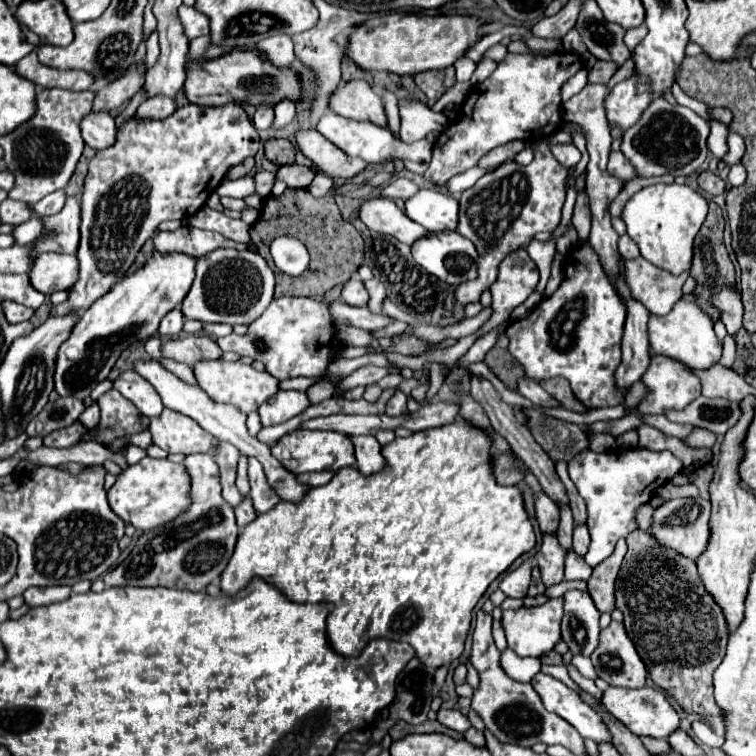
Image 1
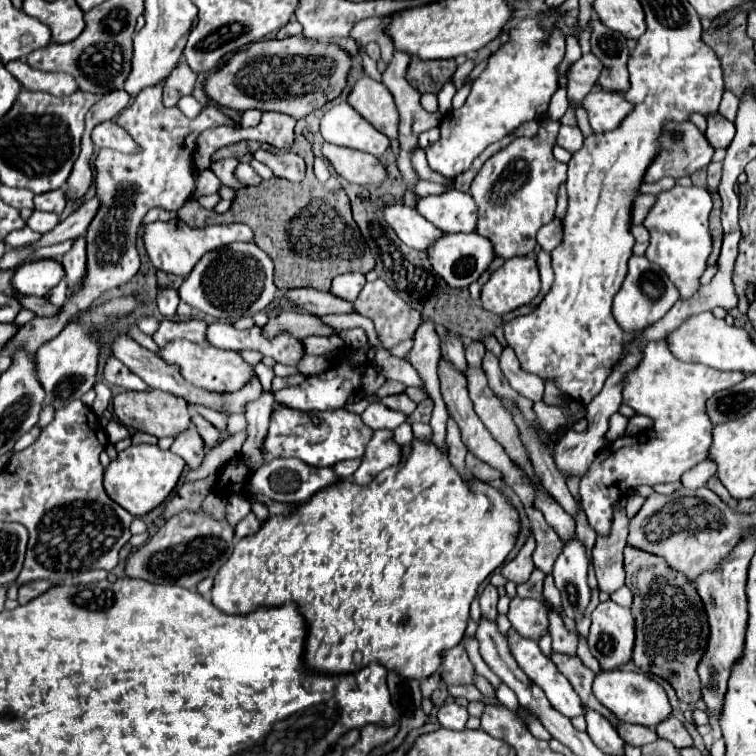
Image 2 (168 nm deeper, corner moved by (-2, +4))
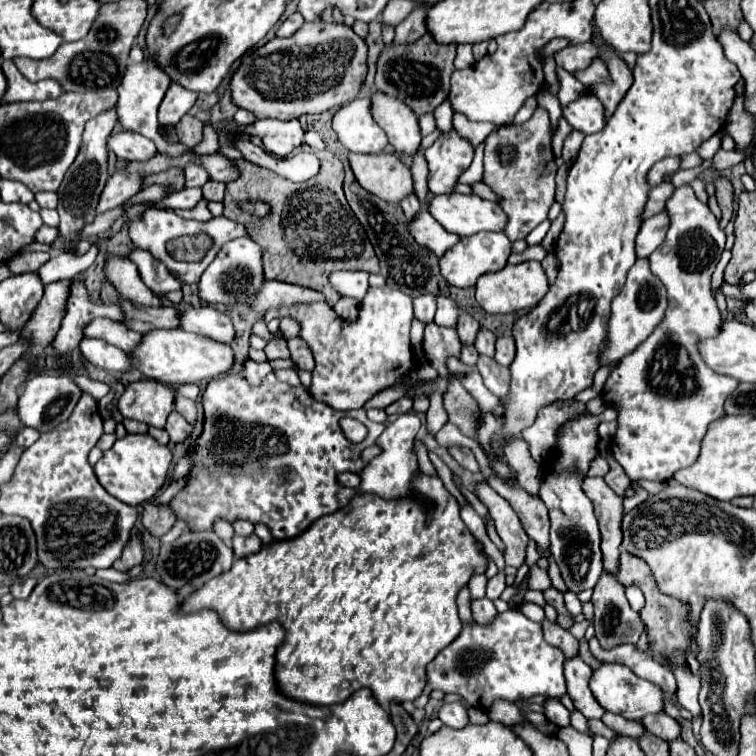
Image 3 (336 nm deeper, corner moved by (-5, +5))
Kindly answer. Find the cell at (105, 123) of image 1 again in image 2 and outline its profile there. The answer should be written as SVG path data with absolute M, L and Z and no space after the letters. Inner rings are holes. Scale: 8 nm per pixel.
M114 121L100 123L100 127L94 127L92 141L100 149L108 147L108 149L114 149L114 151L120 151L120 153L128 153L128 155L140 151L138 143L120 125L116 125Z

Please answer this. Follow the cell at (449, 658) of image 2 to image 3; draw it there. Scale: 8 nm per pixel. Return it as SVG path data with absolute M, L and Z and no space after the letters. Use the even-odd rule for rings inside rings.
M511 608L497 614L489 626L465 624L455 642L443 648L427 666L427 688L455 692L473 708L483 706L483 710L489 710L497 698L519 700L541 694L561 698L567 694L563 662L563 652L543 640L541 626L525 618L517 608Z

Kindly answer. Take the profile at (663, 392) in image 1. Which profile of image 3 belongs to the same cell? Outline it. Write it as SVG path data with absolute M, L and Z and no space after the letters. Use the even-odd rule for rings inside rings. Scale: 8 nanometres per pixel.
M691 186L675 188L673 196L667 200L665 212L671 220L669 230L667 230L667 240L663 248L657 248L649 256L651 272L659 276L667 288L669 306L667 306L665 320L651 332L647 342L641 342L637 350L627 354L627 358L619 360L617 368L611 372L603 388L603 400L619 412L619 418L617 418L619 428L611 444L613 454L631 480L665 482L673 478L675 470L691 466L695 458L699 458L701 440L707 432L707 426L725 414L723 402L739 384L735 382L735 378L717 374L709 366L705 366L705 362L699 358L699 352L695 348L695 342L699 338L715 336L723 320L719 314L717 302L711 294L711 274L725 248L725 232L719 228L719 222L715 214L709 210L709 206L703 204L695 196Z

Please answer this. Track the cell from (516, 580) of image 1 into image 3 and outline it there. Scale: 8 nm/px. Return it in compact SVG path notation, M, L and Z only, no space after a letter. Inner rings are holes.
M479 484L477 494L479 500L489 508L489 514L495 520L497 534L505 544L505 552L503 552L505 564L521 568L525 562L525 548L529 544L529 536L525 534L521 520L517 518L513 508L505 502L505 498L501 498L491 486Z

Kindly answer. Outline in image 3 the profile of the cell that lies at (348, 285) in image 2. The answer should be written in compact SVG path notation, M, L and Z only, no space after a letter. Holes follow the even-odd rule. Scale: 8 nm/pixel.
M333 272L331 274L331 284L333 288L341 294L341 296L349 296L355 300L363 300L369 282L367 282L369 274L367 272Z

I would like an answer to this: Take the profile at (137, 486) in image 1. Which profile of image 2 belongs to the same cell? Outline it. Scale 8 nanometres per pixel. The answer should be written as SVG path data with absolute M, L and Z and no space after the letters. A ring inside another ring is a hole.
M130 445L120 451L118 457L104 469L104 489L112 501L124 507L128 513L146 515L154 507L158 507L174 489L184 469L184 459L174 455L172 451L162 451L158 445Z

